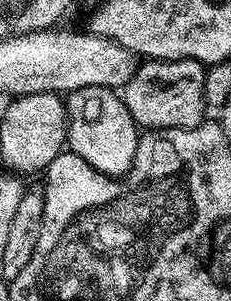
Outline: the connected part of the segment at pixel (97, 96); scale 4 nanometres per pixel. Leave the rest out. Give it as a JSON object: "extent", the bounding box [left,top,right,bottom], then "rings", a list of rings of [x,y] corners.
{"extent":[67,86,139,180],"rings":[[[88,86],[74,90],[67,98],[67,113],[67,146],[72,153],[83,156],[83,160],[87,160],[91,168],[108,178],[117,180],[132,171],[139,127],[131,112],[127,112],[124,97],[116,89],[108,86]]]}

